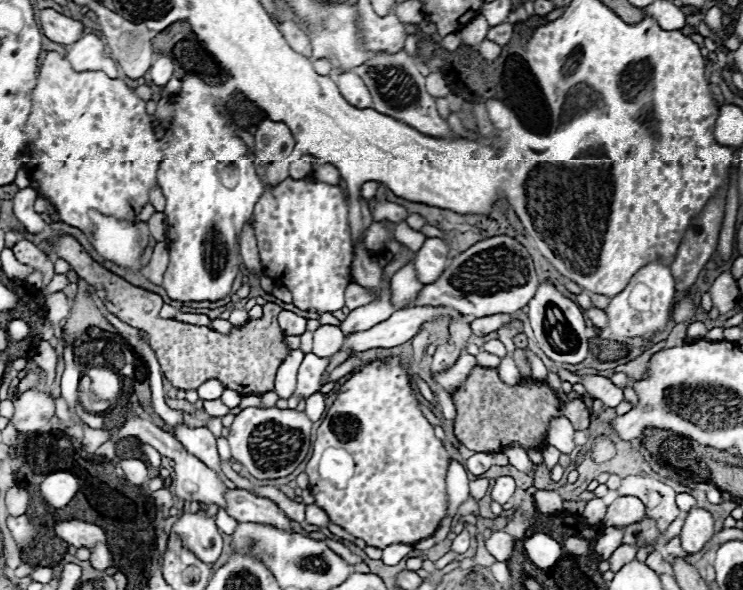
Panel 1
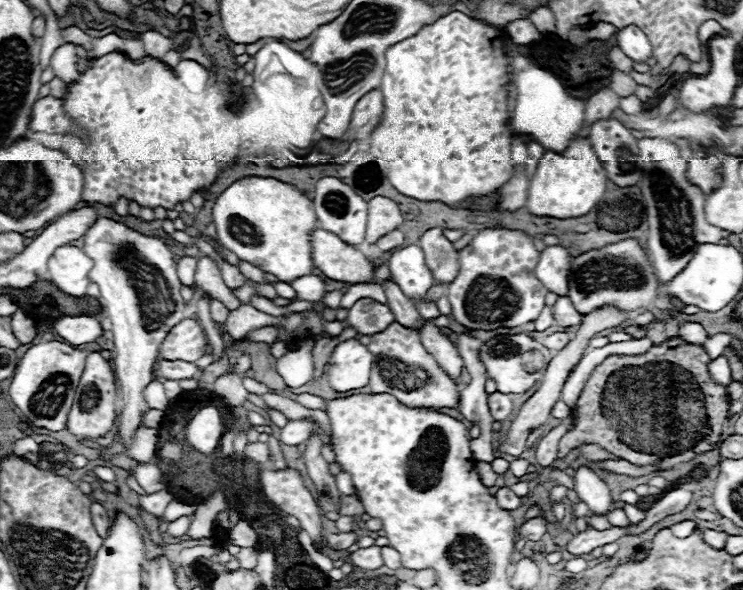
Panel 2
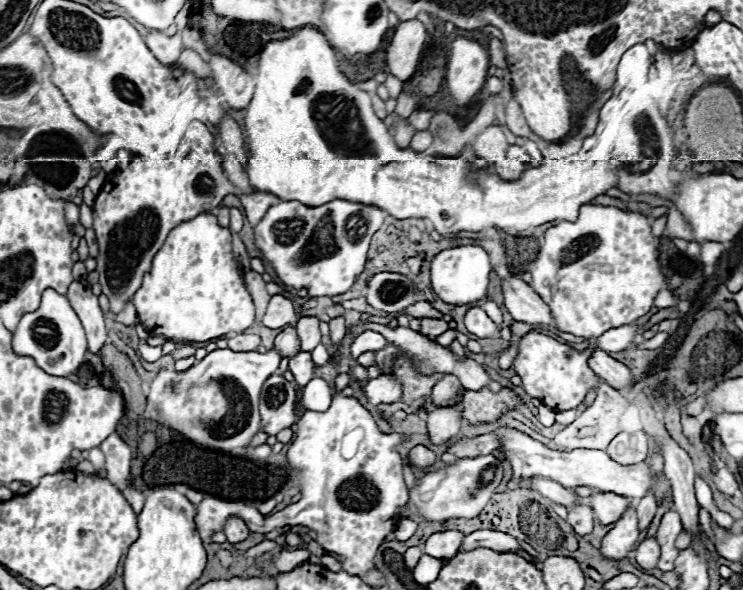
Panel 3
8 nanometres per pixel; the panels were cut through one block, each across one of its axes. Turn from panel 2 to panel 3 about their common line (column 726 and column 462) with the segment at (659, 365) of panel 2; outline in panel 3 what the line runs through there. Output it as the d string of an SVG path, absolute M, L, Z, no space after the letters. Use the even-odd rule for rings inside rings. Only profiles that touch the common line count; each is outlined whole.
M488 388L464 390L462 400L458 402L462 418L472 424L494 422L502 410L512 410L518 404L522 404L520 398L508 388L502 388L500 392L490 392Z

